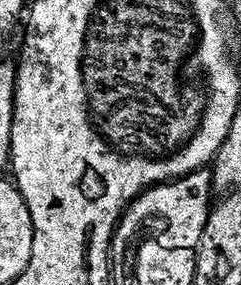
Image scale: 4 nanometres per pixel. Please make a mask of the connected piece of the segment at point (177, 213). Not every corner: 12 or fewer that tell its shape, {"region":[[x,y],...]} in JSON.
{"region":[[196,169],[145,189],[110,240],[124,256],[138,228],[166,221],[172,247],[197,246],[212,208],[212,173]]}

